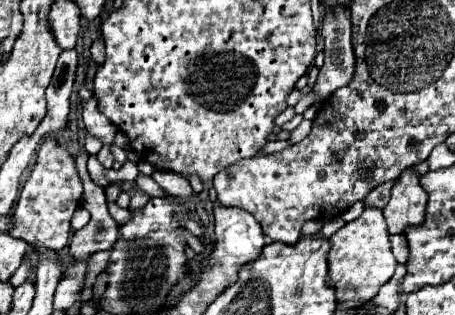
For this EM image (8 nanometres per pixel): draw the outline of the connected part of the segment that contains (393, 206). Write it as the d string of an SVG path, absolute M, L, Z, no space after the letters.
M414 169L404 171L400 179L396 179L390 201L384 207L384 219L388 223L388 231L402 233L408 225L420 225L424 221L428 195L420 187L420 175Z

